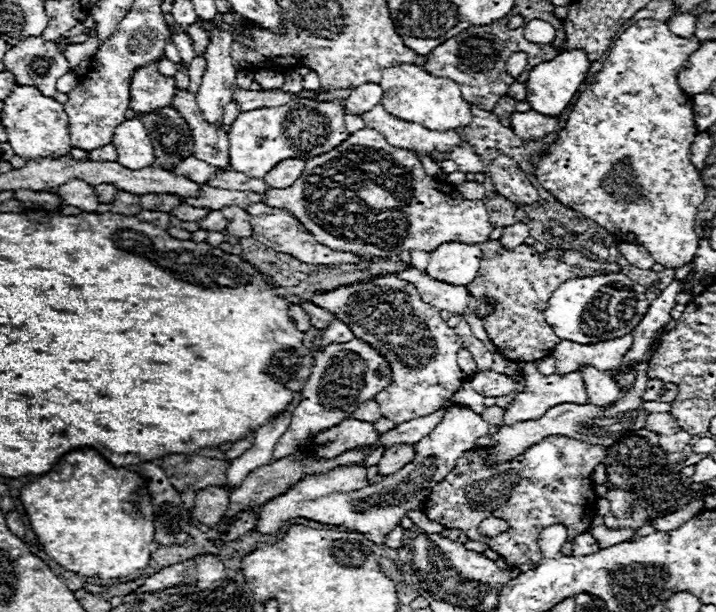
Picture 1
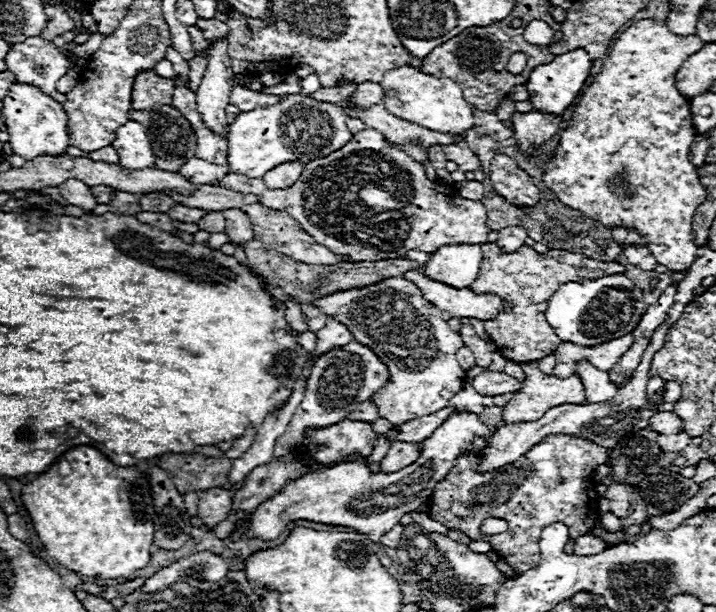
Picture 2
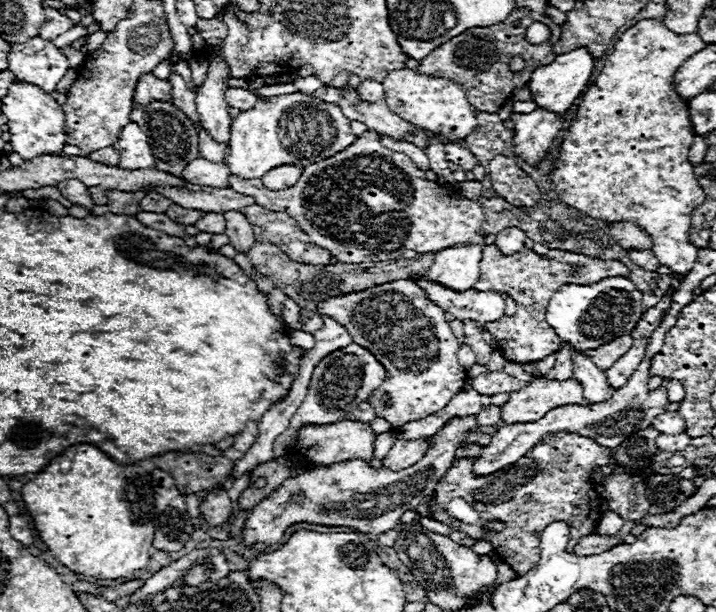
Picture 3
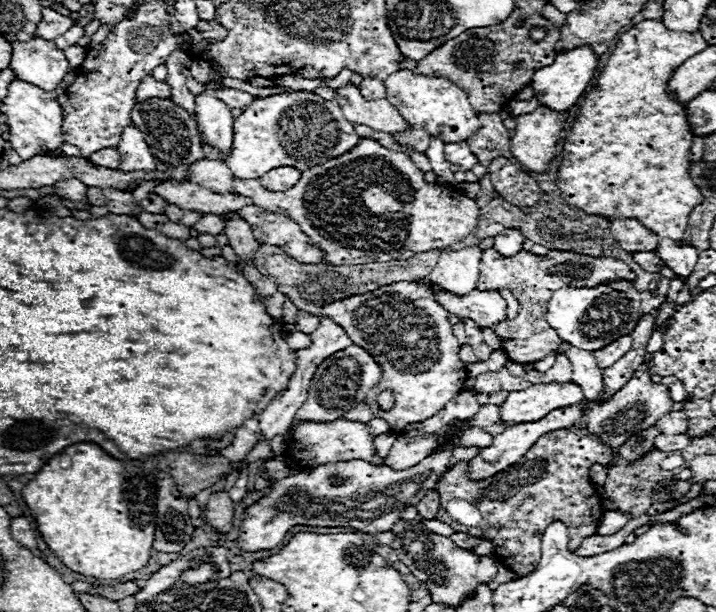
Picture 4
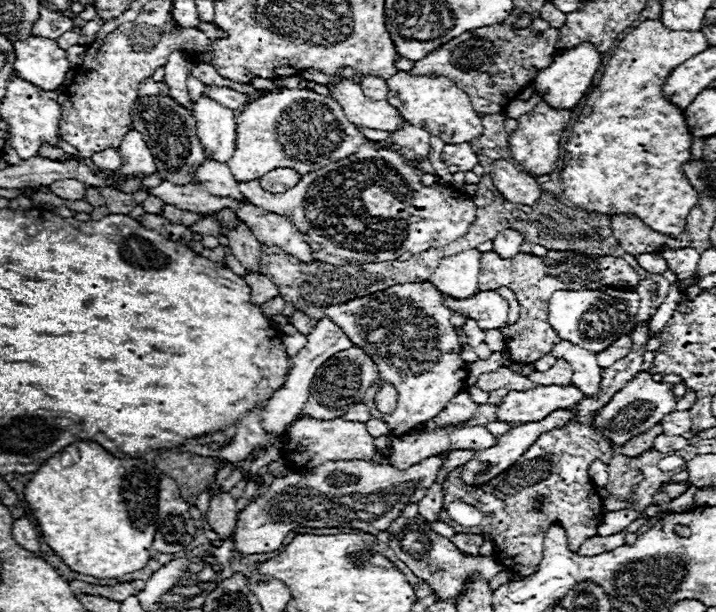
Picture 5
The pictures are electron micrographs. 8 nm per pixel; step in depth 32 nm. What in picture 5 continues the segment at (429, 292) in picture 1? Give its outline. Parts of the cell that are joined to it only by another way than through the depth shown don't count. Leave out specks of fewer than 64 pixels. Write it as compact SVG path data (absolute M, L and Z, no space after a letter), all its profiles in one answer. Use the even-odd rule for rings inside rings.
M494 290L480 292L470 300L454 300L450 296L444 296L444 302L450 310L460 310L470 318L476 318L478 326L482 326L484 330L500 328L508 320L508 300Z

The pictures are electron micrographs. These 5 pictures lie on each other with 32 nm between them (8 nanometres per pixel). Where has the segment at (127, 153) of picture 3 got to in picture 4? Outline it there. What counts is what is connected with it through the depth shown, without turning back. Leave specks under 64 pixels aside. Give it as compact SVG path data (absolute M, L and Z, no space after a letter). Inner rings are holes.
M128 126L118 144L120 170L156 170L154 156L136 126Z

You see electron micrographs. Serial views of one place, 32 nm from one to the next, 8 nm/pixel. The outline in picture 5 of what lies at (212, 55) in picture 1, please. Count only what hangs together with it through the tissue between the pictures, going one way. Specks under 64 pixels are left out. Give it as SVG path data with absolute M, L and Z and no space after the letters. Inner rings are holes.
M200 96L192 108L198 138L210 160L228 162L236 150L236 116L230 108Z

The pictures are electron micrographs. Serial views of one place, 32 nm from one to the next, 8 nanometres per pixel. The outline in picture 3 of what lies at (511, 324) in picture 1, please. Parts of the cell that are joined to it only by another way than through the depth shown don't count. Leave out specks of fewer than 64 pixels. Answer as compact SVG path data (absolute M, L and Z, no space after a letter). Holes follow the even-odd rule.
M492 244L492 246L482 248L480 278L474 284L474 290L508 292L516 300L518 310L514 316L504 316L496 322L486 324L484 328L498 340L498 344L508 342L508 350L502 350L502 354L508 360L524 364L524 362L542 360L544 356L556 352L562 344L562 340L556 336L554 328L550 328L544 318L550 296L564 284L594 284L594 282L600 282L602 278L610 278L610 276L628 278L630 270L618 260L600 260L600 258L590 258L584 254L574 254L574 252L564 252L564 250L550 250L548 254L540 256L532 250L522 248L514 256L504 256Z

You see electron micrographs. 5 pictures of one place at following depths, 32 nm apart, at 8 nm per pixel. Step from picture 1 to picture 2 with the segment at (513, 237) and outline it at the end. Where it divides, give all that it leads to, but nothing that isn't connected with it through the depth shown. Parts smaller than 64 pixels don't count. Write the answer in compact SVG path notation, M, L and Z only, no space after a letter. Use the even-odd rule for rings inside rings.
M508 226L498 234L498 246L502 246L502 250L506 250L508 254L512 254L514 250L518 250L520 246L524 246L524 240L528 238L526 230L522 230L520 226Z

